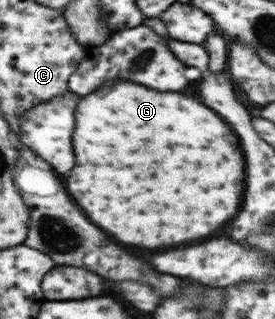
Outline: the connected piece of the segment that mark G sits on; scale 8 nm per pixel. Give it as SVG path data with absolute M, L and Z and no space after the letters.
M105 83L77 105L77 127L73 133L73 147L75 147L75 167L71 175L67 177L67 191L69 195L79 203L79 207L87 213L89 219L93 219L95 225L109 231L115 239L127 243L127 245L139 245L147 249L161 249L161 247L177 247L187 245L193 239L205 239L219 229L223 229L239 211L241 199L245 193L245 157L239 145L239 139L233 135L233 131L223 123L215 111L201 105L195 99L183 97L179 93L159 93L149 91L147 87L135 85L135 83Z

